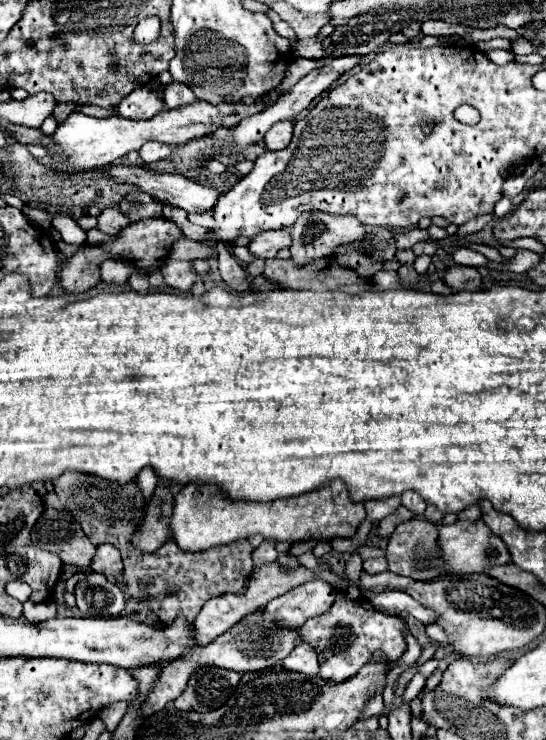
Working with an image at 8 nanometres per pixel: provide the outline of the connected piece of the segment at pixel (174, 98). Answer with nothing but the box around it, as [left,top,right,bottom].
[164,80,196,110]

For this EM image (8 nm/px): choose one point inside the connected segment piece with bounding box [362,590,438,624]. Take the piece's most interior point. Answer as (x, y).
(394, 602)

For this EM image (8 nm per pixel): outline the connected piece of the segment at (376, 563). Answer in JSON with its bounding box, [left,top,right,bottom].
[364,558,388,574]

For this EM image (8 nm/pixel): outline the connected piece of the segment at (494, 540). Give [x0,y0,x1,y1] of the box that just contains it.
[440,520,510,574]

